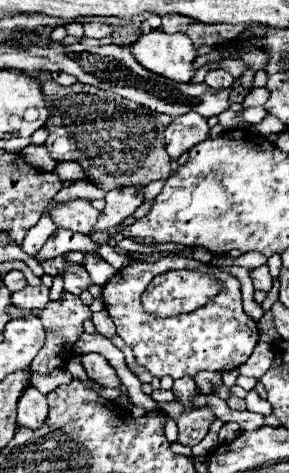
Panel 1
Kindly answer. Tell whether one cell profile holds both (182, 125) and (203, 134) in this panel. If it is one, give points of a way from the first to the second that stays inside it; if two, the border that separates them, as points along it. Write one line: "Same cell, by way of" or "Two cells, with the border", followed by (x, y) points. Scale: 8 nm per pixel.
Same cell, by way of (191, 133)

